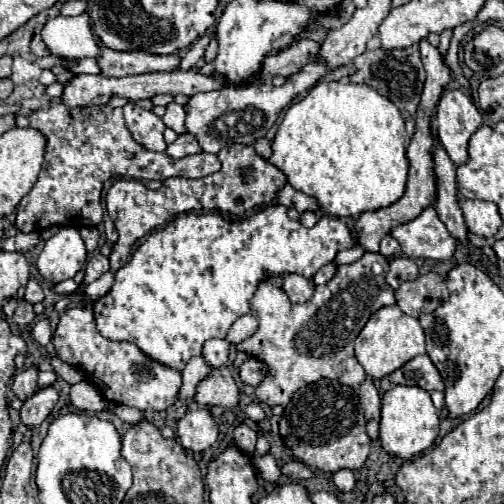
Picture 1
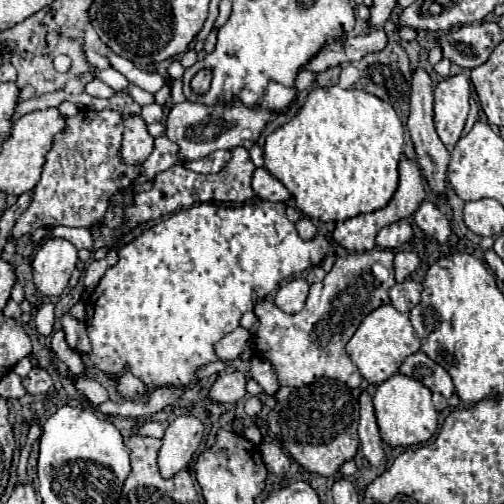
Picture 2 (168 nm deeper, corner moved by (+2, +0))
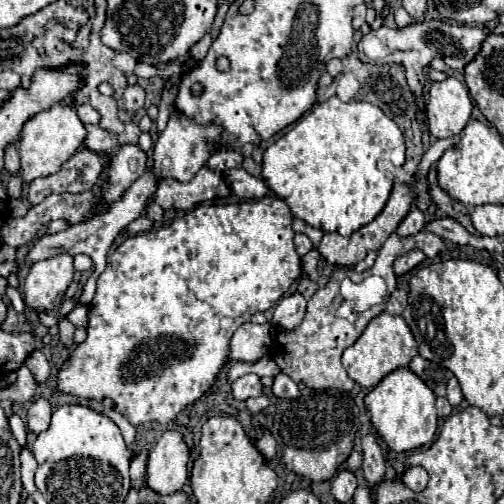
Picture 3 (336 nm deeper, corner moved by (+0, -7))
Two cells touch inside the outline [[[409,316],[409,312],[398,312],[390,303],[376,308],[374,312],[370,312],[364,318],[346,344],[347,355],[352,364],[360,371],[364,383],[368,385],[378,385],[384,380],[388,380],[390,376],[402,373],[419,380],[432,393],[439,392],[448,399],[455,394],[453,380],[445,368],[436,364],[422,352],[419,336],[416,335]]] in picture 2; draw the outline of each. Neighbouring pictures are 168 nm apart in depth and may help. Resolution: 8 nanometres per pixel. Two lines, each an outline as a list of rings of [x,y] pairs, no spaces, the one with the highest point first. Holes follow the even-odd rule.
[[[388,303],[370,312],[358,326],[345,349],[352,364],[360,371],[364,383],[375,386],[388,380],[390,376],[399,373],[405,358],[421,350],[419,336],[409,316],[409,312],[398,312]]]
[[[422,350],[405,358],[400,366],[399,373],[419,380],[432,393],[439,392],[444,398],[448,399],[455,394],[454,383],[449,372],[446,372],[445,368],[436,364],[434,360],[431,360]]]

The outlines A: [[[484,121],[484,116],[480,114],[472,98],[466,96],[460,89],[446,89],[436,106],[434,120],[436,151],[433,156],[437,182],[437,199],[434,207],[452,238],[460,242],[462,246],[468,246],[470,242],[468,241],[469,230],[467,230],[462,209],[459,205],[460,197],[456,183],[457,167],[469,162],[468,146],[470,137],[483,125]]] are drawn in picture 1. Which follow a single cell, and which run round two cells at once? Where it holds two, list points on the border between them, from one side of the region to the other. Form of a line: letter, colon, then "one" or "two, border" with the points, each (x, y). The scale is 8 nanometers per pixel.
A: two, border (436, 136), (442, 149), (456, 167)

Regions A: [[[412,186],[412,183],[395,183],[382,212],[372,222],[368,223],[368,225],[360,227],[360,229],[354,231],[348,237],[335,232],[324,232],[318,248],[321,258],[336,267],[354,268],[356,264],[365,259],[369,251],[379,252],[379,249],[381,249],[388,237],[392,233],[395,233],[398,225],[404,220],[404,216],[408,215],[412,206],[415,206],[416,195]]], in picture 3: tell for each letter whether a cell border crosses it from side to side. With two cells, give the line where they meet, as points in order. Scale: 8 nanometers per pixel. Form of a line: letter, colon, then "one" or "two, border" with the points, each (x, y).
A: one

